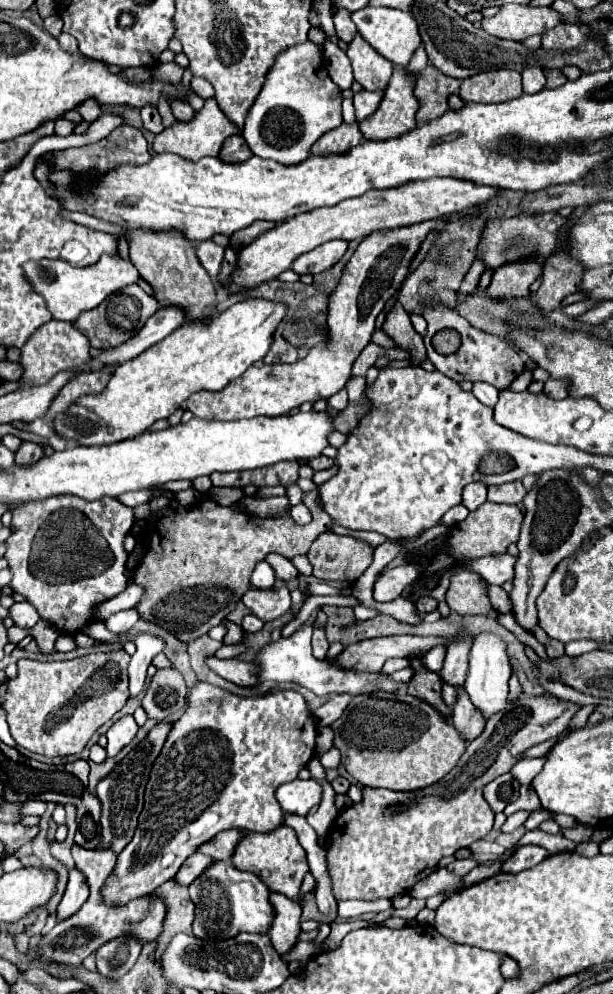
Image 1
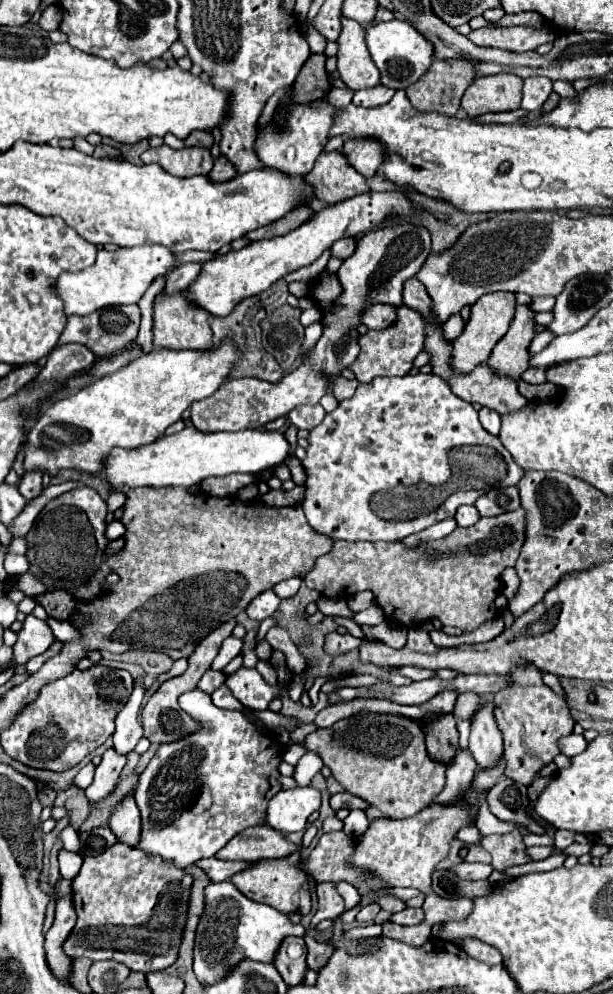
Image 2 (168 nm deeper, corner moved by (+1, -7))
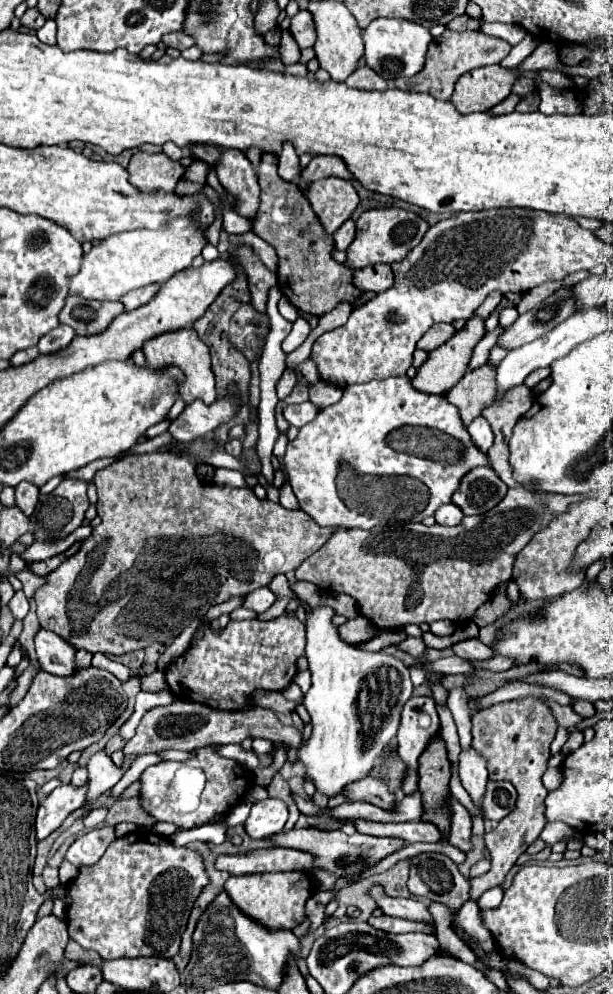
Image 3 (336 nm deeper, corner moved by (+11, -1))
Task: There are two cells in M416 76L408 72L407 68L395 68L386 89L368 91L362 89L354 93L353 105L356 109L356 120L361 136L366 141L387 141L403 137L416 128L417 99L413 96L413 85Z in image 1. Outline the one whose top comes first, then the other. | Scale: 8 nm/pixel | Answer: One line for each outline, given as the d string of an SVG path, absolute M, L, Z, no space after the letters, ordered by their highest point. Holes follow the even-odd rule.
M395 68L386 86L382 101L378 109L372 115L358 122L361 136L366 141L387 141L403 137L416 128L417 99L413 96L413 85L416 84L416 76L408 72L407 68Z
M362 89L359 93L354 93L353 105L356 109L357 122L363 121L378 109L378 105L382 101L385 90L379 89L377 91L368 91Z

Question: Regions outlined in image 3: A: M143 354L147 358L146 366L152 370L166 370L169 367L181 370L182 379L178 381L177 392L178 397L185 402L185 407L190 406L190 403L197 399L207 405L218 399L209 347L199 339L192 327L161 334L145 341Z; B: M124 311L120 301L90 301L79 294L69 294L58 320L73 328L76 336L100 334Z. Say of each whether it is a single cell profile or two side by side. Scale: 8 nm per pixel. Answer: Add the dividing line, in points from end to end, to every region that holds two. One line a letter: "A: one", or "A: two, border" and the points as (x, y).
A: one
B: one

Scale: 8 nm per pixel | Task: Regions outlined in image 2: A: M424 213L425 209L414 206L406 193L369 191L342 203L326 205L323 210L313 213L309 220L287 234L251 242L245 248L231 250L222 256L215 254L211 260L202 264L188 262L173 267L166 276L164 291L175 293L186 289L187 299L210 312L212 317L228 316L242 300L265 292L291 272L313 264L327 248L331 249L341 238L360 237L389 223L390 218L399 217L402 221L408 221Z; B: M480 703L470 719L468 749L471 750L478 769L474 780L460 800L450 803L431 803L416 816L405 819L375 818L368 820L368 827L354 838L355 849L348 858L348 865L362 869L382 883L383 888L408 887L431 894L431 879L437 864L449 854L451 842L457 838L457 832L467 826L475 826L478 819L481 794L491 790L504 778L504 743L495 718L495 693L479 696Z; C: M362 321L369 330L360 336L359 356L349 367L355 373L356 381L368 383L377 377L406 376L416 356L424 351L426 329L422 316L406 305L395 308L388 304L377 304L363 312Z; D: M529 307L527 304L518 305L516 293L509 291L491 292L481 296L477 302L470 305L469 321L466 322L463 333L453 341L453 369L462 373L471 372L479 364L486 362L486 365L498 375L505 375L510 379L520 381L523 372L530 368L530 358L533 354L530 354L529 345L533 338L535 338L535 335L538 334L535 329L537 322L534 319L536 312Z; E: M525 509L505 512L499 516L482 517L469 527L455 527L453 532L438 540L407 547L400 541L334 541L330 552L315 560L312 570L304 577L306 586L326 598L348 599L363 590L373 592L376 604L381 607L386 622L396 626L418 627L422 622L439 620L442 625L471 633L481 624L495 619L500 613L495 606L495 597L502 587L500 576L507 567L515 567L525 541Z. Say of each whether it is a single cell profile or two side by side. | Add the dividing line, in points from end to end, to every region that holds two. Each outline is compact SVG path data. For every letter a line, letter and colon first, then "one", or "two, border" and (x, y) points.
A: two, border (203, 263), (194, 280), (185, 288)
B: two, border (503, 755), (491, 767), (478, 767)
C: two, border (398, 308), (396, 310), (396, 319), (389, 327), (377, 330), (369, 329)
D: two, border (517, 304), (506, 332), (492, 347), (486, 361)
E: one

